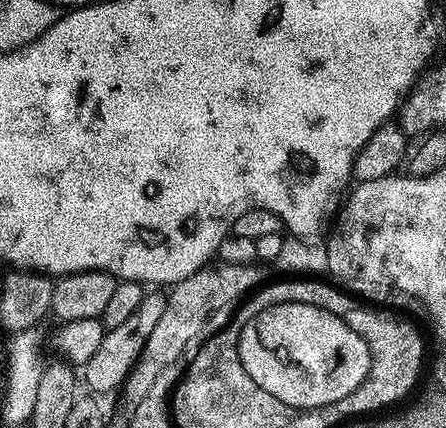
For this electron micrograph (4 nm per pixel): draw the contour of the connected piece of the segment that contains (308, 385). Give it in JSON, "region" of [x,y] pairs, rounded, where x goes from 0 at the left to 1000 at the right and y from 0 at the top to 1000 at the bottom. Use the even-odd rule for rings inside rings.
{"region":[[[679,708],[610,713],[574,731],[574,741],[565,741],[565,750],[556,750],[556,759],[547,759],[538,778],[534,832],[547,862],[556,862],[556,881],[565,881],[565,890],[574,890],[583,909],[596,911],[626,937],[637,937],[637,946],[670,956],[744,946],[787,923],[830,876],[827,811],[780,764],[769,738],[733,736],[726,722]]]}

